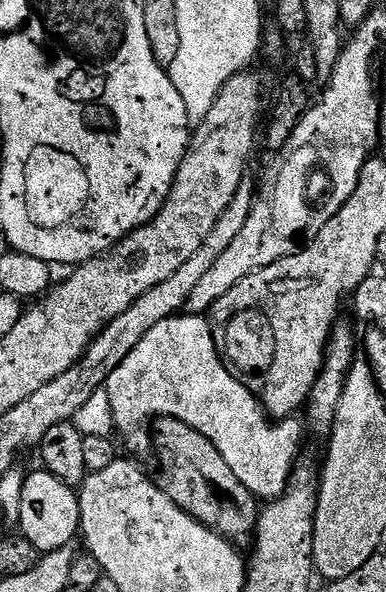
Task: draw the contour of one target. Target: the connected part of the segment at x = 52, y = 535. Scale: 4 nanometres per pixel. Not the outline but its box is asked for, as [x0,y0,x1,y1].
[16,471,81,555]

